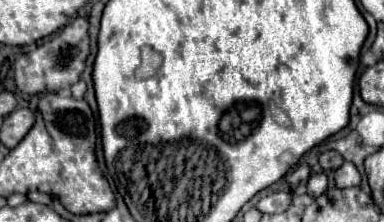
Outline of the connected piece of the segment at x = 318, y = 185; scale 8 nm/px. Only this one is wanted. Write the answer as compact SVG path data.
M321 172L321 174L313 174L307 182L307 194L309 196L321 196L323 192L327 190L327 176Z

